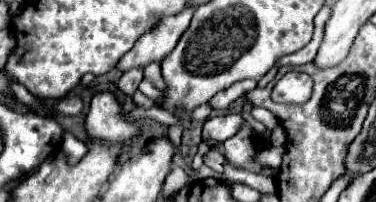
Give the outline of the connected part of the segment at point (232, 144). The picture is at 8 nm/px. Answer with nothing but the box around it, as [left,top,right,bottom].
[224,127,262,173]

